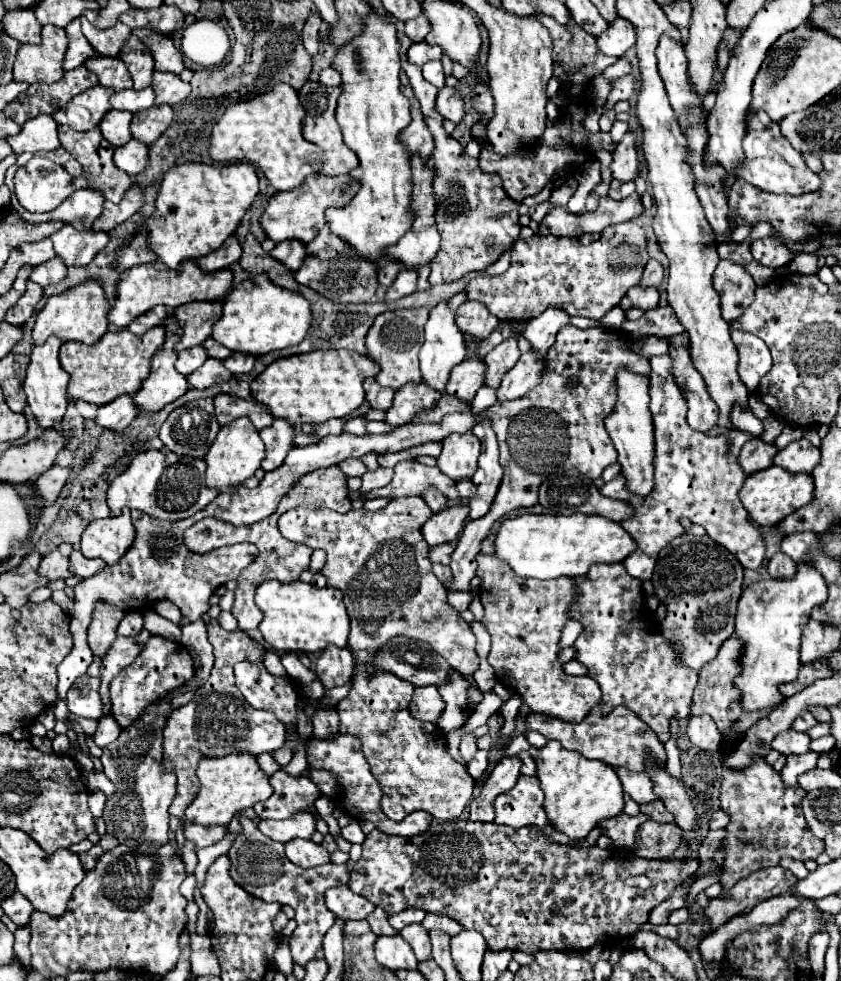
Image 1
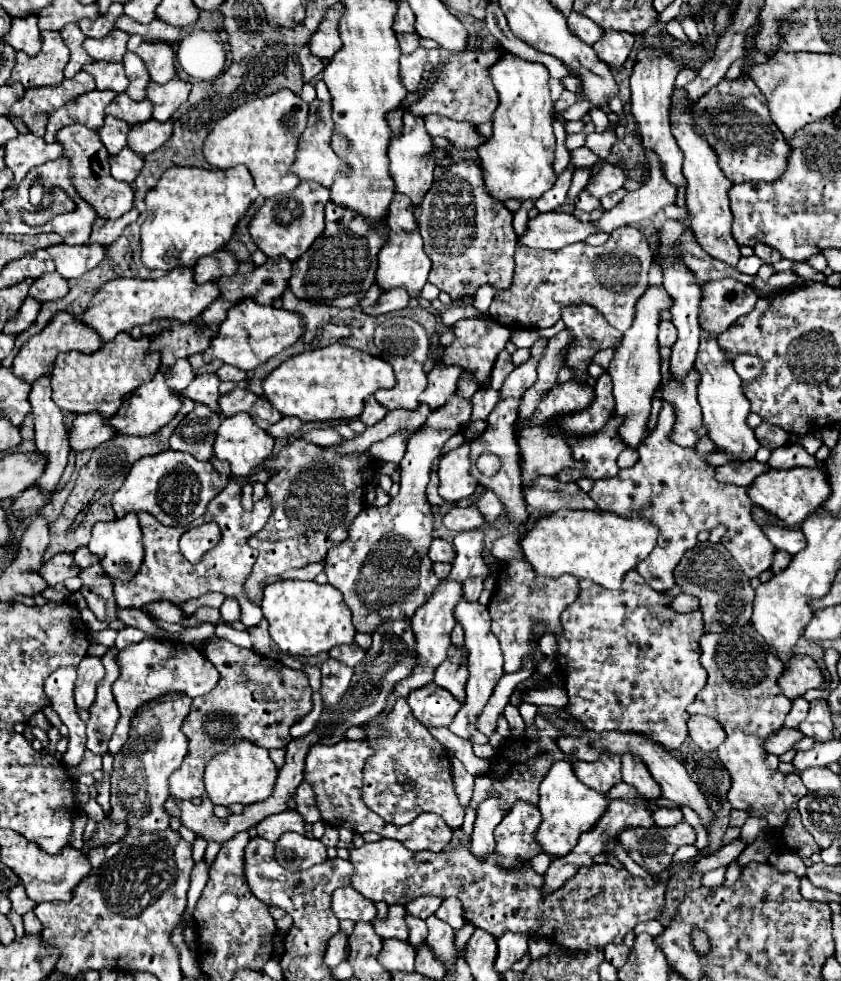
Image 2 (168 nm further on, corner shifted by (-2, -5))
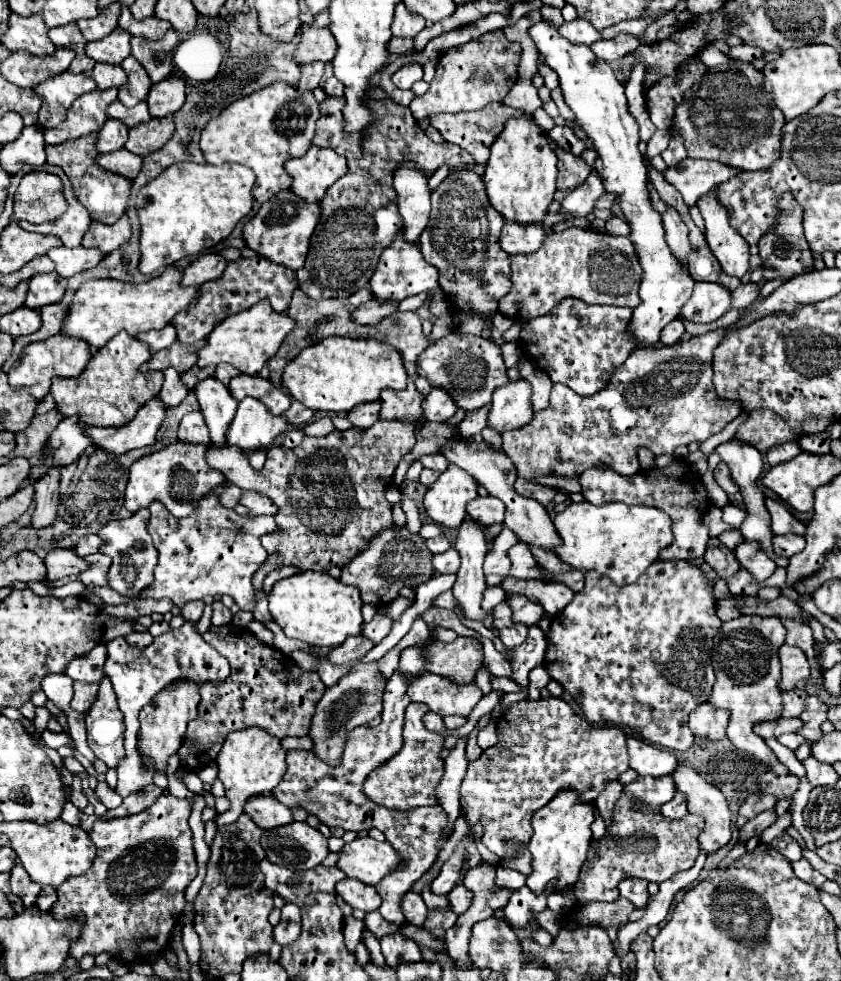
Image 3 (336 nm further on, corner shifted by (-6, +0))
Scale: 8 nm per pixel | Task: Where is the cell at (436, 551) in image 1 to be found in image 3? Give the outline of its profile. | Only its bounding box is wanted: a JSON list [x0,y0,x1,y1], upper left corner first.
[426,535,450,555]

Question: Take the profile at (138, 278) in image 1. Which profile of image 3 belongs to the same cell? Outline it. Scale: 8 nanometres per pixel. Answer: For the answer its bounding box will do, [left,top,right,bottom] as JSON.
[62,267,196,349]

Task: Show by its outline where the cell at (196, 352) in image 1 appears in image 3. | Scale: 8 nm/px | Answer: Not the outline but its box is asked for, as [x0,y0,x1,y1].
[158,369,188,409]

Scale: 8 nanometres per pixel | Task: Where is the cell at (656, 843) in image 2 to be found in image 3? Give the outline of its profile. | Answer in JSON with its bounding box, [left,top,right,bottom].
[574,793,704,903]

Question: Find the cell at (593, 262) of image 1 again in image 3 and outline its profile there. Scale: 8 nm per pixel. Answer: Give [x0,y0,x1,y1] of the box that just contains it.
[500,227,642,323]

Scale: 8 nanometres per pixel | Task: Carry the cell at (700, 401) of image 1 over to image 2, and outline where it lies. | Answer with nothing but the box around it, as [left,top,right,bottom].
[664,264,700,380]

